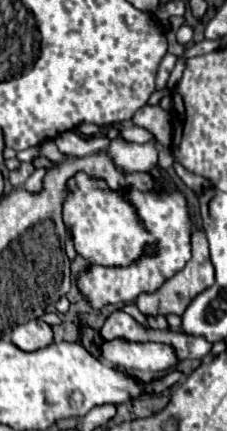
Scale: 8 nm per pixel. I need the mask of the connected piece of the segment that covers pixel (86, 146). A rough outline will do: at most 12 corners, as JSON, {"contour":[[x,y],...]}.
{"contour":[[74,131],[58,135],[58,149],[78,157],[108,147],[108,139],[88,141]]}

